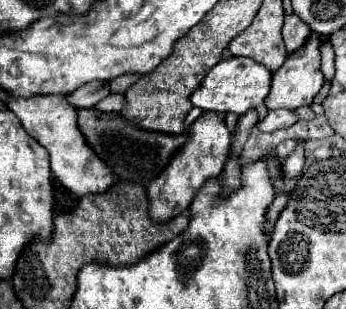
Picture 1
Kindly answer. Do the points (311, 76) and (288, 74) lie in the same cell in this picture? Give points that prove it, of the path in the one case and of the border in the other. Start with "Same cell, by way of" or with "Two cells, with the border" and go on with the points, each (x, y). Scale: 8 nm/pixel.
Same cell, by way of (299, 73)

